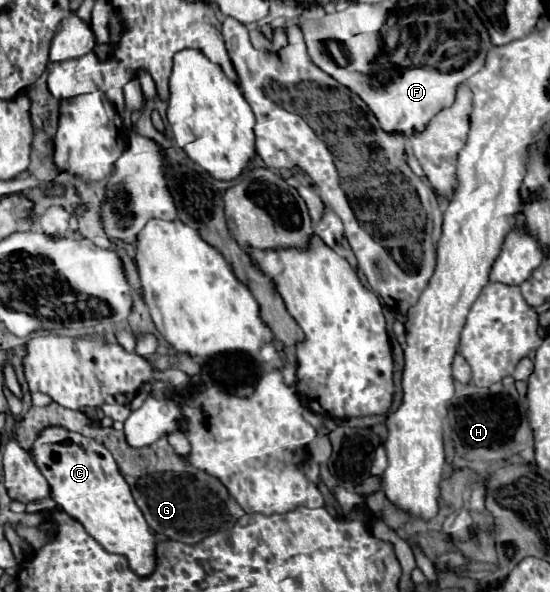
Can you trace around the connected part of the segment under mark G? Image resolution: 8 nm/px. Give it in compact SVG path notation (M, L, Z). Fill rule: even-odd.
M52 402L44 408L30 408L30 412L24 414L22 422L16 428L20 446L24 446L24 450L32 450L34 440L46 428L54 428L54 426L94 438L96 442L100 442L102 446L106 446L112 452L124 480L132 488L132 496L134 496L138 508L142 510L148 526L162 540L168 538L168 540L178 540L184 544L198 544L214 532L230 530L244 516L244 510L228 494L228 490L224 492L224 486L220 484L220 480L216 480L210 474L206 474L204 470L198 470L192 464L184 462L174 452L174 448L168 442L168 434L164 434L160 440L156 440L150 446L134 448L126 442L126 436L122 430L116 430L112 426L108 426L108 428L96 426L86 414Z

